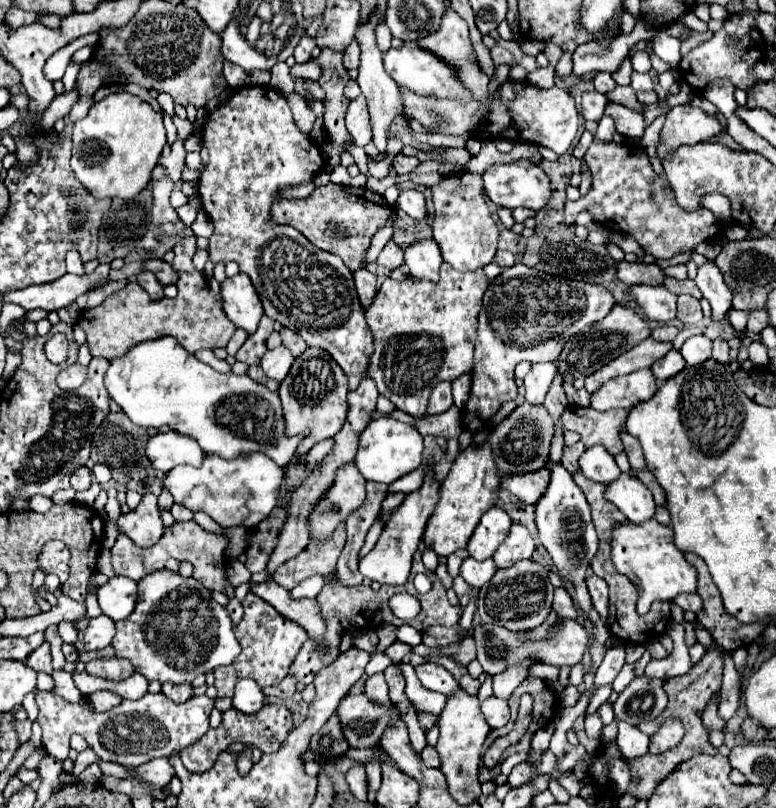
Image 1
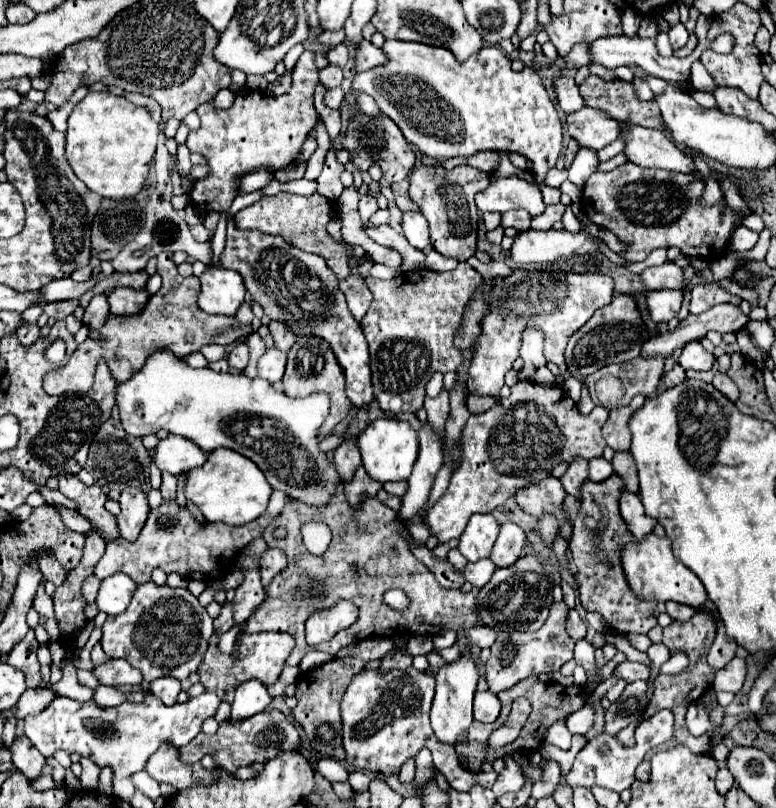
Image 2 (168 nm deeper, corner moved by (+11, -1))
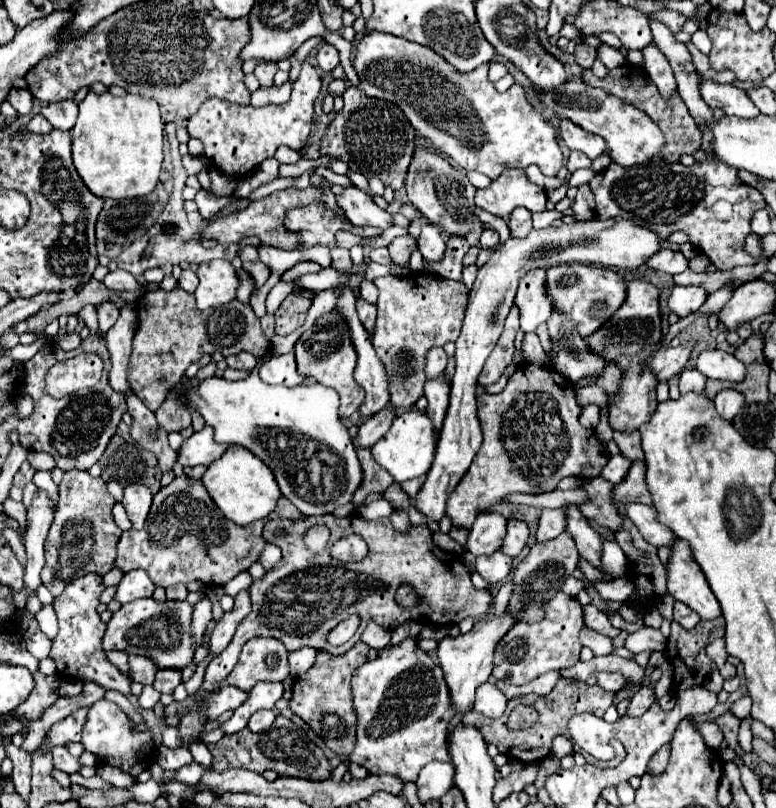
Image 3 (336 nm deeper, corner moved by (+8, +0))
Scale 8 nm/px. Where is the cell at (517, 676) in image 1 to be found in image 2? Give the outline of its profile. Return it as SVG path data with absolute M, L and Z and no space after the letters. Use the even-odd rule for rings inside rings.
M557 602L549 608L547 622L537 632L501 632L491 646L491 658L485 664L485 680L493 694L509 690L523 678L541 672L555 672L565 662L573 658L573 638L565 632L565 618L567 618L565 602Z

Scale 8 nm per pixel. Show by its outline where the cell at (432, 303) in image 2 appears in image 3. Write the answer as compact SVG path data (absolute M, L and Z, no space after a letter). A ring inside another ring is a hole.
M410 273L406 277L384 275L376 277L374 285L380 295L376 301L378 319L372 343L390 377L390 403L406 409L424 395L424 359L428 349L458 339L468 291L462 281L442 279L430 273Z

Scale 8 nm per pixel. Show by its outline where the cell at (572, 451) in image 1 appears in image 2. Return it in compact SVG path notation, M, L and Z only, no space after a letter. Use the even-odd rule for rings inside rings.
M575 458L575 460L569 464L567 472L563 474L561 484L563 484L565 492L569 492L569 494L573 494L573 496L579 496L579 486L581 486L581 482L585 482L585 480L587 480L587 460L585 460L585 458Z

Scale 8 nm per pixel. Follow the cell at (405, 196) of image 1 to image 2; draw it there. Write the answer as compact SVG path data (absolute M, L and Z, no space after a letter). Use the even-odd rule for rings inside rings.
M403 212L401 216L401 226L403 226L403 234L409 240L411 246L429 252L431 244L429 244L429 224L427 220L421 216L421 212Z

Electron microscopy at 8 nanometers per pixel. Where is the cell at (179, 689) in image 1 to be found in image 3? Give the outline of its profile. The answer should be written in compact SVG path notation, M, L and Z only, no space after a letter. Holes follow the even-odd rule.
M160 669L160 671L156 673L154 689L158 689L160 693L172 693L180 683L182 683L182 673L180 673L180 671Z

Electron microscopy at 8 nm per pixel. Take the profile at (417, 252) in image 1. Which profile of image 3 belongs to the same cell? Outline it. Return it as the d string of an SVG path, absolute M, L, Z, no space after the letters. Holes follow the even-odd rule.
M354 185L346 187L342 195L336 195L336 205L346 213L352 225L372 225L380 230L394 225L390 213L380 209L364 191Z

